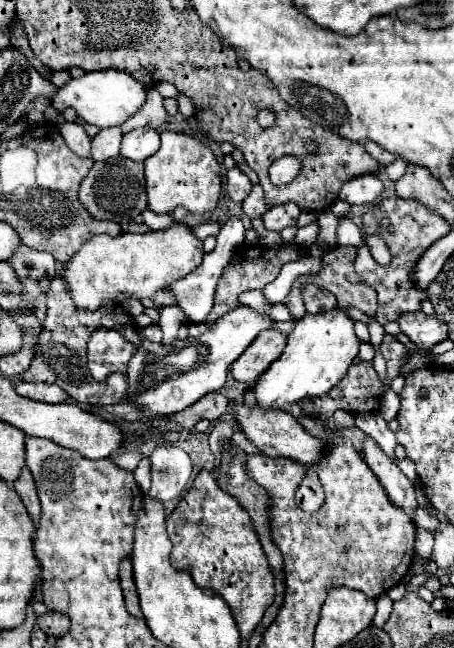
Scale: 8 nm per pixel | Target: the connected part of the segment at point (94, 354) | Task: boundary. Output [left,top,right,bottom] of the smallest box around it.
[88,328,138,382]

